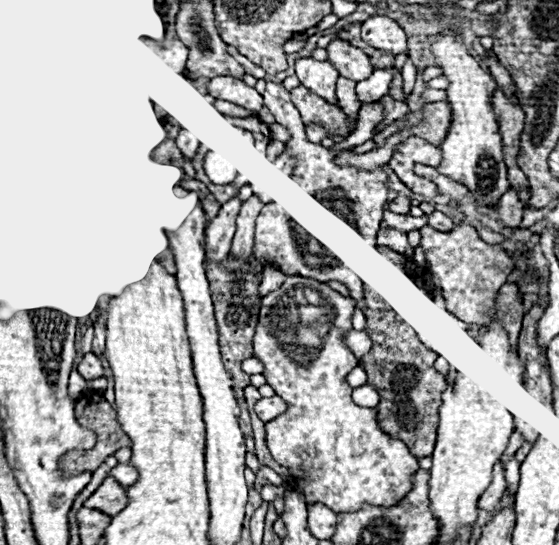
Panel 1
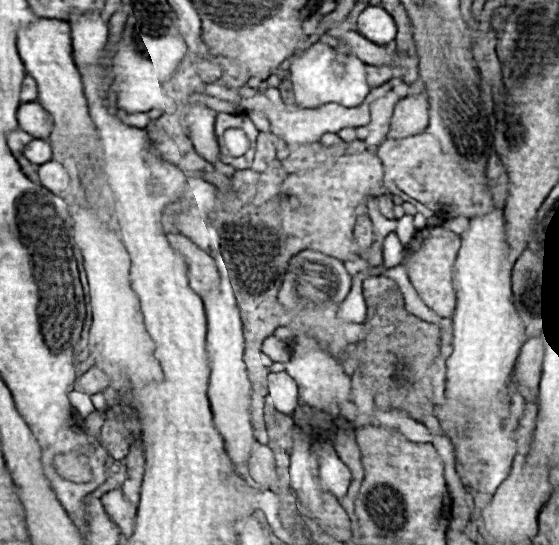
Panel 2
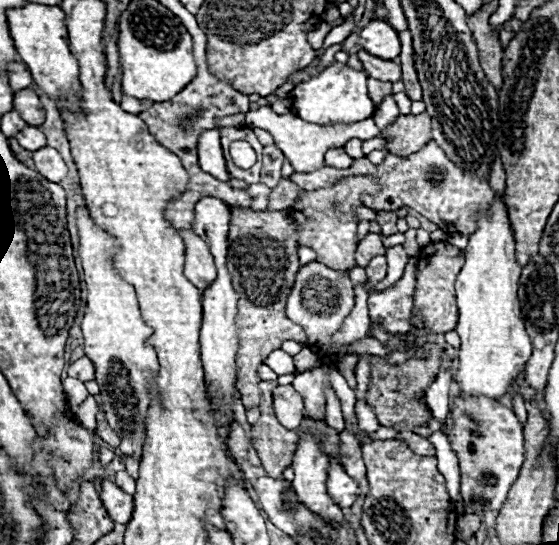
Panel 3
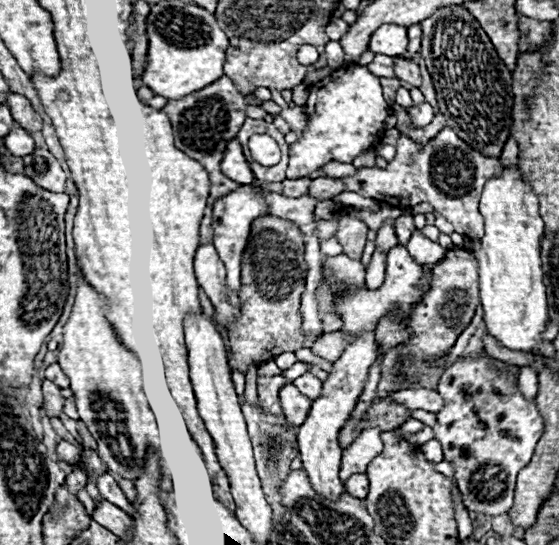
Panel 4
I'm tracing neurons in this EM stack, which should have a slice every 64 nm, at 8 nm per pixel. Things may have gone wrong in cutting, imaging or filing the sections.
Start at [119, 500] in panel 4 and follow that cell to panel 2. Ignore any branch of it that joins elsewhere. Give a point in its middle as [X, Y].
[132, 489]

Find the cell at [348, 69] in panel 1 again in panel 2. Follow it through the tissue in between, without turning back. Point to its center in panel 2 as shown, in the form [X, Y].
[372, 54]

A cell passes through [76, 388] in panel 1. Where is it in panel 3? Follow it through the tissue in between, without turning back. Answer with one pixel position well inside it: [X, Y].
[76, 393]

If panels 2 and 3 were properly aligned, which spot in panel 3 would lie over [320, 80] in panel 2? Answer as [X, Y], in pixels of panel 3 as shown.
[325, 94]

